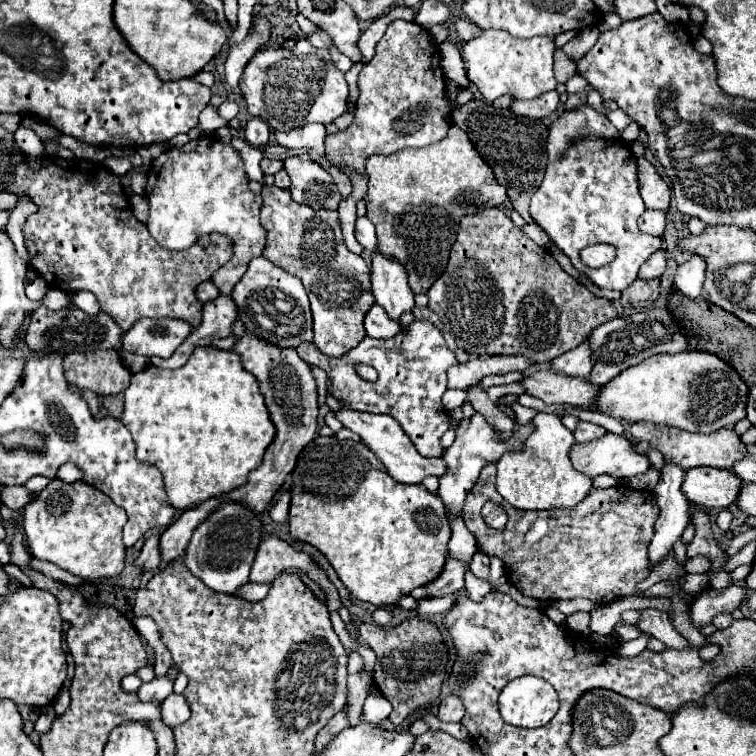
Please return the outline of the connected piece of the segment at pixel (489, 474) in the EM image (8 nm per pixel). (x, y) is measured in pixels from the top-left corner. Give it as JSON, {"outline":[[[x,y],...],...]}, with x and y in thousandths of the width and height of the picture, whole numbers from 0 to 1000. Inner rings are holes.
{"outline":[[[644,614],[615,661],[615,696],[631,712],[634,728],[647,735],[657,735],[668,746],[668,759],[673,770],[697,791],[726,791],[726,794],[753,794],[753,791],[779,791],[790,799],[806,799],[819,788],[843,786],[843,772],[851,770],[861,757],[858,743],[858,717],[864,712],[864,693],[872,683],[872,672],[858,648],[827,648],[824,646],[782,646],[779,656],[763,667],[763,672],[737,672],[731,677],[689,677],[687,672],[673,672],[665,656],[655,646],[655,614]],[[639,664],[660,664],[673,688],[668,701],[657,704],[642,693],[636,685]]]}

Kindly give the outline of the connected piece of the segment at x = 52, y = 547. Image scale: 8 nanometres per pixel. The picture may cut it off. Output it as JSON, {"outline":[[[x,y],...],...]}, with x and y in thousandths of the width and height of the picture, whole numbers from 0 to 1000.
{"outline":[[[73,632],[57,651],[33,667],[28,683],[41,735],[70,743],[110,767],[152,765],[163,757],[168,725],[160,714],[160,704],[168,690],[168,677],[155,672],[131,646],[110,635],[83,638]]]}

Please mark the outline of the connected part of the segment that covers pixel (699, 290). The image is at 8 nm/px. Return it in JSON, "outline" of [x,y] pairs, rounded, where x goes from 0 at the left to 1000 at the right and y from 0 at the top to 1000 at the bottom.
{"outline":[[[917,339],[914,344],[898,352],[890,378],[911,394],[925,394],[930,389],[930,373],[933,373],[933,344]]]}

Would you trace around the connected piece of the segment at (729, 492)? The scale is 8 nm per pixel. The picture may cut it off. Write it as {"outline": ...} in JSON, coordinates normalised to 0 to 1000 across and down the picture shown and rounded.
{"outline":[[[922,616],[906,624],[901,651],[914,667],[935,675],[956,675],[975,661],[980,635],[967,622]]]}

